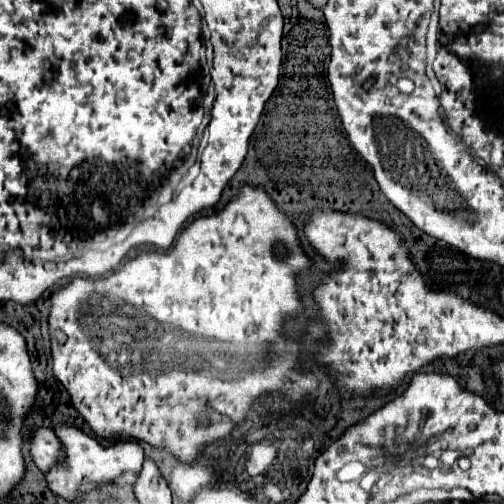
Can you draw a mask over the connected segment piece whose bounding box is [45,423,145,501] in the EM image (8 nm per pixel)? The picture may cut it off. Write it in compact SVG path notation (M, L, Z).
M59 423L53 427L53 431L57 433L57 439L61 441L61 445L65 445L65 461L61 461L61 465L53 465L53 469L49 473L45 473L47 485L55 495L65 497L67 501L77 501L79 499L79 485L81 483L113 483L115 479L119 479L121 475L125 475L127 471L131 471L133 475L137 475L141 471L143 465L143 447L137 441L115 441L115 443L103 443L91 435L87 435L85 431L81 431L75 425L65 425Z

